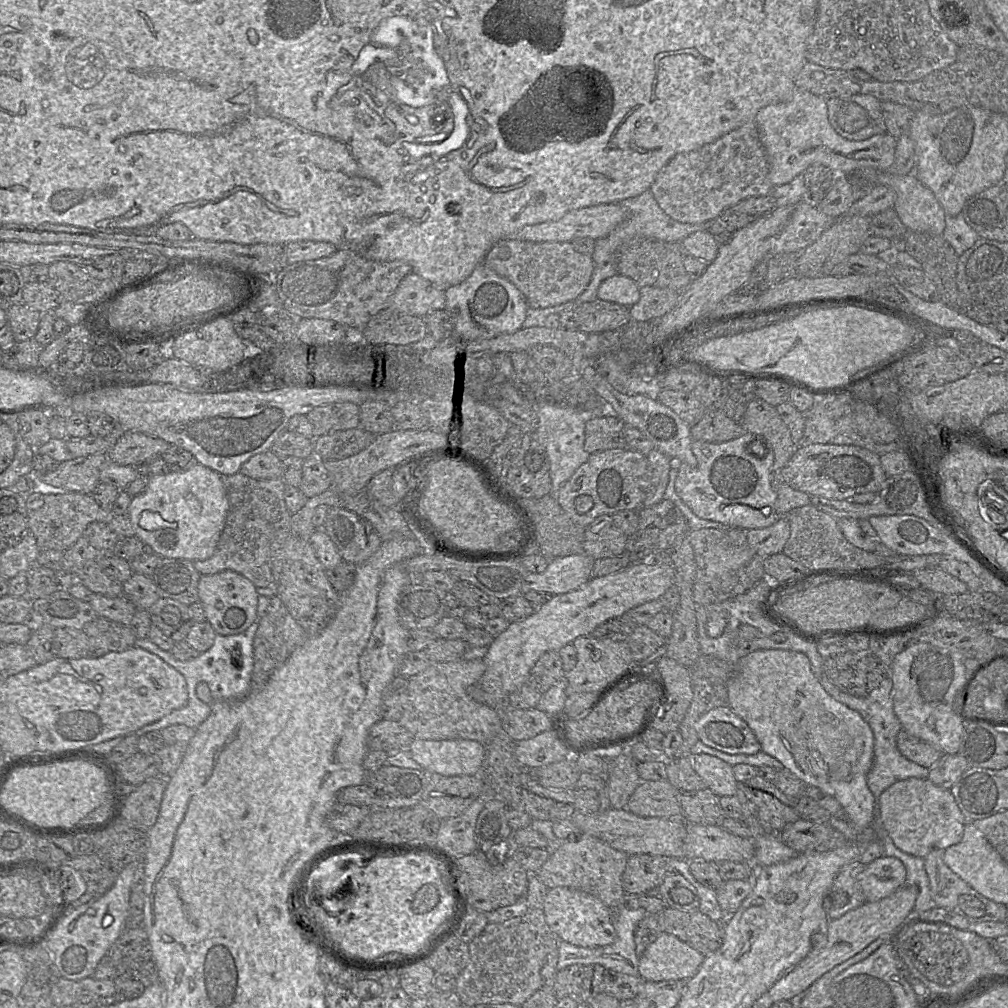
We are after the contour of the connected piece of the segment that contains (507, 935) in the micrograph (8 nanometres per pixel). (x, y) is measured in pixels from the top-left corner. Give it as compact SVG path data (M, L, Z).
M529 909L524 915L502 923L488 923L484 930L469 942L469 962L456 977L455 992L462 1006L488 1003L509 1003L521 1006L541 988L541 969L547 955L558 949L560 940L549 928L542 909Z

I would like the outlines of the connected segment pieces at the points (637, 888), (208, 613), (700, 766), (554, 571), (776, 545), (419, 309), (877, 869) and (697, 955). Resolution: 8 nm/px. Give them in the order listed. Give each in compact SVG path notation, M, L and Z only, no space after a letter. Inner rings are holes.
M631 855L622 874L622 887L626 894L635 895L658 889L668 872L663 857Z
M225 570L212 575L201 575L198 583L198 599L205 611L206 621L218 635L242 633L257 616L257 588L250 580L235 571Z
M707 754L691 757L694 771L705 783L706 788L719 797L734 796L738 793L738 783L733 767L723 760Z
M583 552L553 558L544 572L526 574L522 594L538 591L553 596L576 590L592 578L593 563Z
M784 516L765 528L746 531L747 541L751 548L761 557L781 553L790 536L790 525Z
M412 272L401 280L385 309L424 317L431 312L444 309L445 305L445 291Z
M882 856L865 866L859 875L859 882L865 901L881 900L905 885L906 870L895 857Z
M661 932L639 957L639 976L643 981L689 980L705 956L678 937Z

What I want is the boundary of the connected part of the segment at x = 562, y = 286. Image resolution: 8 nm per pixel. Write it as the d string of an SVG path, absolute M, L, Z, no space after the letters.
M501 240L484 258L484 265L513 283L532 308L547 308L575 300L588 286L594 269L591 256L577 252L570 242L531 242Z

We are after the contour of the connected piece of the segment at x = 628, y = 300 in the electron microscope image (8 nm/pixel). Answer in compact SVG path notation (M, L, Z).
M615 274L601 282L597 298L630 307L639 300L639 289L630 278Z

